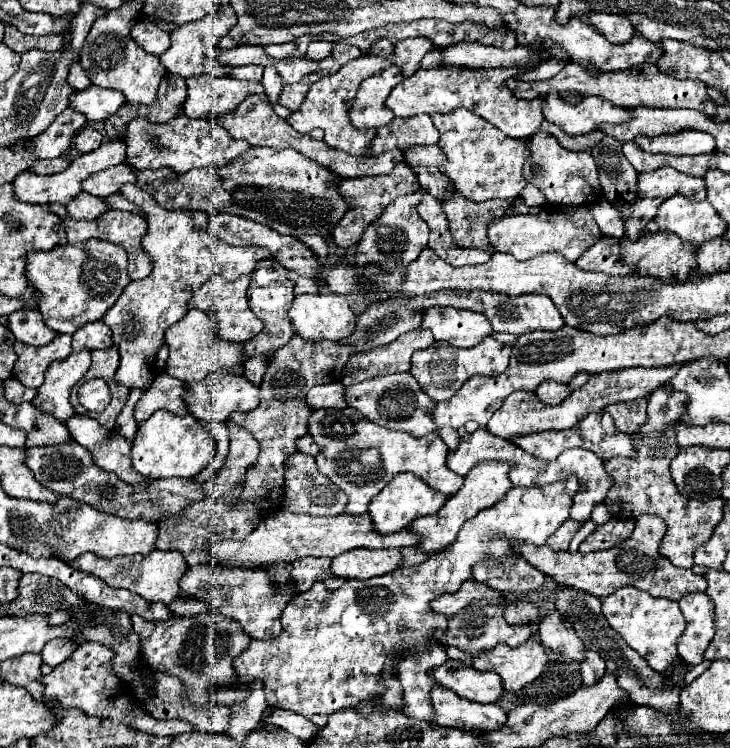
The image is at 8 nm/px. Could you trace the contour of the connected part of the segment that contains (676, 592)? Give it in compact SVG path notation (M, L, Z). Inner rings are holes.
M645 514L635 520L633 536L609 550L599 550L589 554L581 554L581 552L569 554L569 552L553 552L549 546L535 546L535 544L517 544L517 548L531 566L555 578L557 584L579 588L597 598L609 596L611 592L623 586L633 586L649 592L651 596L661 596L669 600L681 600L685 594L691 592L705 592L707 588L705 576L697 576L689 568L677 568L669 564L665 556L659 554L665 532L667 532L667 524L659 516Z

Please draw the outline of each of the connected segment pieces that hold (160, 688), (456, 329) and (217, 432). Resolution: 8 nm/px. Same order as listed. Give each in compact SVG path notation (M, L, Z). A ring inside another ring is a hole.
M115 612L113 620L105 620L105 624L99 624L97 628L89 628L85 632L85 640L93 640L99 644L109 646L115 656L111 660L111 668L123 680L122 685L127 686L131 693L141 701L145 700L146 710L159 720L185 720L193 726L193 730L199 732L223 732L227 718L231 711L225 706L211 706L209 712L201 712L193 708L183 696L181 696L181 682L175 676L165 676L165 674L151 674L148 669L139 668L139 638L131 628L129 614L125 612ZM131 686L131 687L130 687Z
M429 308L421 328L431 330L435 340L449 342L457 348L475 346L493 330L485 316L457 308Z
M203 422L203 426L207 426L209 432L213 432L213 438L215 438L215 444L217 444L217 452L215 452L215 458L195 476L195 480L209 480L209 476L213 476L213 472L217 472L217 468L221 468L221 464L225 462L225 456L227 456L227 450L229 450L229 430L225 424L209 424L209 422Z

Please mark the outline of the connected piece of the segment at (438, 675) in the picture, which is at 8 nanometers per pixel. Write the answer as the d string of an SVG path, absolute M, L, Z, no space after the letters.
M449 660L443 662L439 668L435 668L431 676L443 688L449 688L457 696L479 704L495 704L503 694L501 676L493 672L479 672L471 666L449 664Z

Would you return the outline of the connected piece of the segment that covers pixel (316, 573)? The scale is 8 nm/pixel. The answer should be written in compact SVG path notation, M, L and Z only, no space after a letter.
M313 556L301 558L291 564L291 576L293 576L293 580L297 580L299 590L309 590L313 586L313 582L317 582L317 580L327 582L329 578L331 578L331 582L327 582L329 588L339 588L343 584L343 580L333 576L329 566L331 566L329 558L313 558Z

